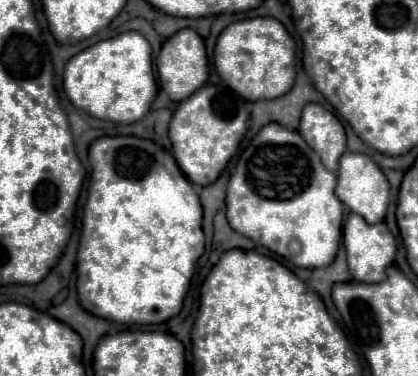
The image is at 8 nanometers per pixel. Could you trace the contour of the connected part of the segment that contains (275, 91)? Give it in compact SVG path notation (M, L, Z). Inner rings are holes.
M251 18L229 24L215 44L215 66L225 84L245 100L271 100L291 90L295 80L295 40L275 18Z

